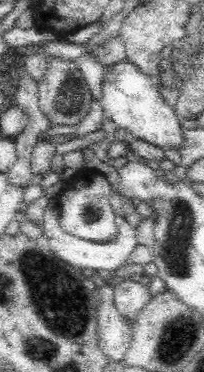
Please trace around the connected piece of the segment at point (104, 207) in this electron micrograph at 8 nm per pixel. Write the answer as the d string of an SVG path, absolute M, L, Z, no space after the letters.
M104 175L90 176L74 182L72 188L68 188L58 198L58 222L60 228L72 236L90 240L94 244L114 244L120 238L120 229L115 221L115 214L108 200L111 185Z

